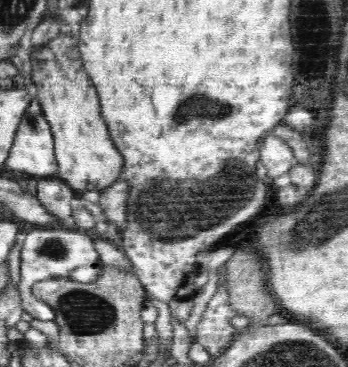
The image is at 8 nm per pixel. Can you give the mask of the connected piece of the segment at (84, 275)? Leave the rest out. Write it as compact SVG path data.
M48 226L45 229L33 229L24 233L23 249L20 257L20 280L18 282L19 295L25 312L34 319L54 321L55 310L36 294L32 287L38 281L65 278L79 283L91 283L102 275L104 263L93 249L93 241L89 239L89 232L67 231L67 227Z

